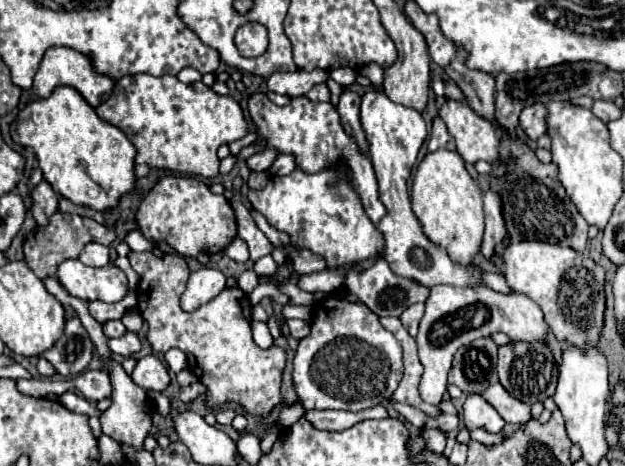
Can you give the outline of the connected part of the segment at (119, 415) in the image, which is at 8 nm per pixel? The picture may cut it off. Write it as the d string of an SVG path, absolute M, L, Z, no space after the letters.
M45 277L43 283L45 283L45 289L47 289L57 301L61 301L63 305L69 305L69 307L73 307L73 311L77 311L77 315L79 315L83 327L87 329L91 341L95 343L95 351L97 351L101 363L105 365L105 369L107 369L107 373L109 373L109 377L111 377L111 385L113 385L113 395L111 395L111 399L113 399L113 403L111 403L111 407L101 415L101 429L103 429L103 433L109 435L111 439L119 441L119 443L129 443L129 445L133 445L133 447L143 447L143 439L147 437L147 433L149 433L149 429L151 429L151 409L147 407L147 393L145 393L141 387L137 387L137 385L131 381L131 377L125 373L123 365L113 359L113 353L111 353L111 349L107 347L107 337L105 337L103 329L101 329L101 323L97 323L97 321L89 315L89 311L87 311L87 301L77 299L77 297L71 297L71 295L59 285L59 281L57 281L55 277Z

